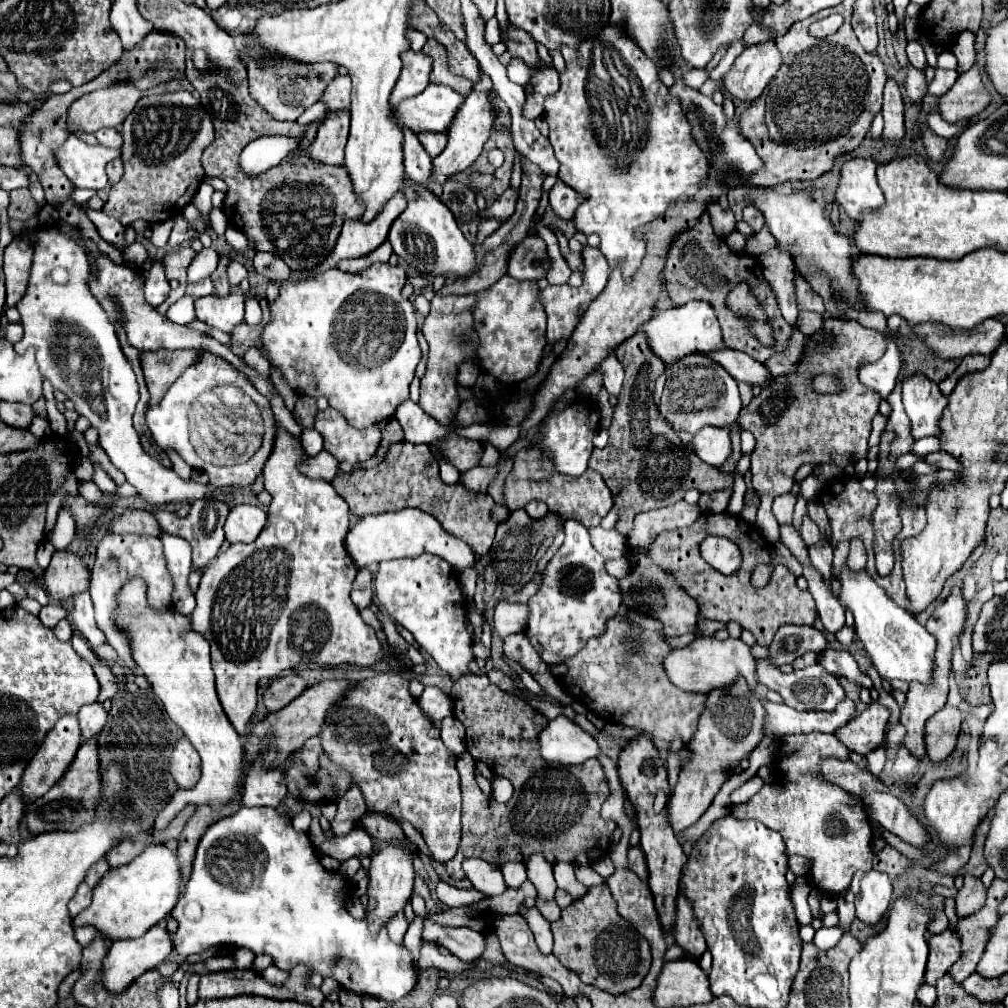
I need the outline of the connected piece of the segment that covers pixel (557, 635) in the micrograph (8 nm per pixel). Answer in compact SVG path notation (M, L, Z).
M567 519L563 529L565 543L549 561L541 587L527 601L527 637L545 663L561 663L567 657L573 657L587 639L601 635L605 621L615 617L613 613L619 611L623 599L619 579L607 573L605 559L591 545L589 531L575 519Z

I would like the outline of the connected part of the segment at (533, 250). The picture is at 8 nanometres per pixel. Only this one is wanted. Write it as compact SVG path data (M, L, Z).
M525 237L523 243L515 247L515 253L511 253L509 269L507 273L515 279L543 279L547 275L549 261L547 261L547 249L541 237Z

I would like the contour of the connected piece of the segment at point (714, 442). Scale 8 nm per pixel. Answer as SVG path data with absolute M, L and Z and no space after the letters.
M703 427L691 441L695 455L715 467L721 467L731 457L731 439L727 427Z

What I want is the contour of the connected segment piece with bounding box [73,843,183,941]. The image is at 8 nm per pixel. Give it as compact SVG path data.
M153 843L131 863L109 869L103 875L93 889L93 903L79 917L75 917L73 925L95 925L97 931L111 941L139 937L173 911L175 901L181 895L181 887L183 875L177 861L177 851L169 849L165 843Z

